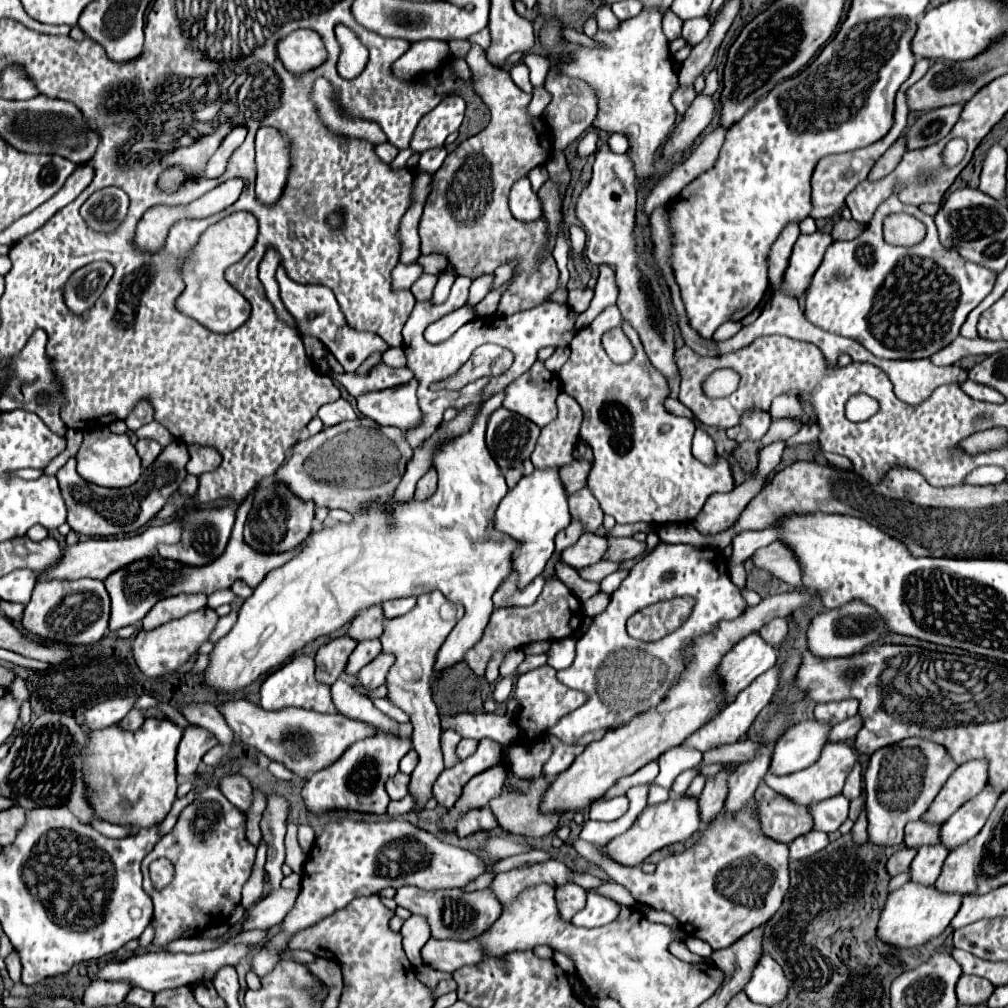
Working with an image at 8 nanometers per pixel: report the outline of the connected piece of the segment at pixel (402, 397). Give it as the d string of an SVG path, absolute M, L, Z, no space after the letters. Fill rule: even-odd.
M410 380L404 386L368 392L358 398L358 410L380 426L396 426L404 432L414 430L422 418L418 408L417 389L418 381Z

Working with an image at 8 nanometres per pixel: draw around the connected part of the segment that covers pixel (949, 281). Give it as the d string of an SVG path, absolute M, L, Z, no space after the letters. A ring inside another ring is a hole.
M896 196L888 198L884 206L880 206L866 226L866 230L848 242L832 242L824 254L820 268L816 270L808 290L806 290L806 318L840 336L858 340L866 350L870 350L878 358L930 358L938 350L946 348L960 332L970 310L974 310L994 288L996 272L990 272L984 266L966 262L954 250L948 250L940 244L936 226L932 216L922 214L916 206L902 204ZM892 212L906 212L922 220L926 226L926 236L922 242L914 246L892 246L882 240L882 222Z

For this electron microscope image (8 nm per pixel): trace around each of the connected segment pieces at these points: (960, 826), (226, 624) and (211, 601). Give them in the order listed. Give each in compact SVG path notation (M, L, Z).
M984 788L976 798L966 802L956 814L952 814L940 828L940 842L954 850L956 846L962 846L972 836L976 836L982 826L986 824L994 804L998 800L998 794L990 788Z
M232 610L228 616L222 616L222 618L218 620L218 624L216 624L214 632L210 634L208 642L216 642L216 640L220 640L222 636L226 636L226 634L230 632L230 628L234 626L234 622L236 622L236 610Z
M220 590L208 596L208 606L210 608L218 608L222 604L232 604L236 600L236 594L232 594L232 590Z

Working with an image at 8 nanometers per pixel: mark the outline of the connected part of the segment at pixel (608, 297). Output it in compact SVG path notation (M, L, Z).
M600 266L600 276L598 276L598 284L594 288L594 298L590 302L590 308L582 314L578 314L576 318L576 328L586 328L606 306L616 304L618 298L618 288L614 282L614 272L608 266Z

